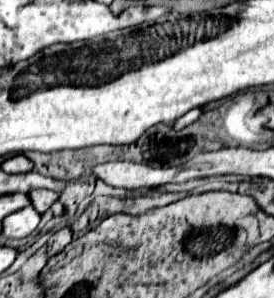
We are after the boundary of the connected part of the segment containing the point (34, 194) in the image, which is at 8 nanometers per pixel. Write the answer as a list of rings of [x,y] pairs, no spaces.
[[[33,189],[29,193],[29,199],[31,199],[31,205],[39,213],[45,213],[53,205],[53,201],[57,199],[57,193],[55,191],[49,191],[49,189]]]

